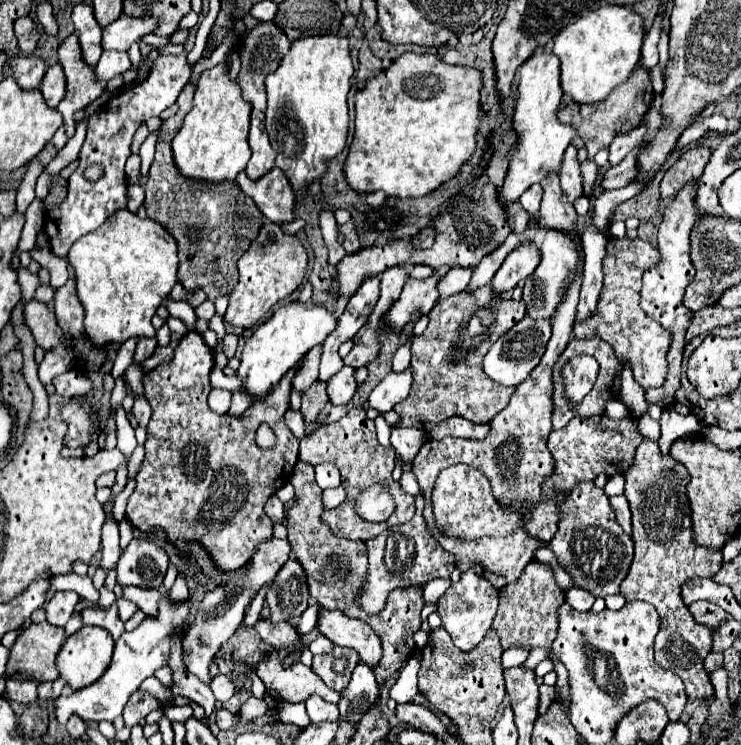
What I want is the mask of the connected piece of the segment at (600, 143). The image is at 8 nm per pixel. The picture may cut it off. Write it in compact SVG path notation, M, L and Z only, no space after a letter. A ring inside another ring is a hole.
M633 70L629 80L625 84L617 86L605 100L595 102L595 104L569 104L569 106L561 108L557 114L559 114L561 122L565 122L573 130L577 130L579 138L587 146L589 158L593 158L597 154L597 150L607 148L617 134L629 130L629 128L635 128L639 124L635 118L645 116L651 108L651 102L653 102L653 88L651 88L647 70Z

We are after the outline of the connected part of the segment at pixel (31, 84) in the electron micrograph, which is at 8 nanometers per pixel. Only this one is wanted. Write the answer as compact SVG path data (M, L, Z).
M7 54L7 64L13 70L13 76L19 82L19 86L25 90L37 88L43 80L45 70L47 70L45 62L41 58L35 58L35 56Z

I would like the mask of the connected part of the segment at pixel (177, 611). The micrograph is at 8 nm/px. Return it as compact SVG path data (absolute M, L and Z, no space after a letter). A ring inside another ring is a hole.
M165 596L161 600L161 608L159 608L157 618L145 618L133 632L123 632L121 634L121 638L115 642L111 664L99 680L95 680L93 684L81 688L81 690L71 692L71 694L61 694L55 700L55 718L57 718L57 722L61 726L65 726L67 720L73 714L77 714L85 722L101 722L101 720L113 722L117 716L121 716L123 706L127 704L129 696L141 686L141 682L147 676L153 676L153 672L157 668L167 664L171 634L175 630L179 630L179 632L185 630L187 614L189 614L187 602L171 604L169 598Z

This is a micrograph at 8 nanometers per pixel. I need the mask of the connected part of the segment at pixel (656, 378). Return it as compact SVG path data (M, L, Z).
M609 238L607 256L603 258L605 284L601 290L601 304L591 320L585 324L575 324L575 338L591 338L593 334L601 336L615 350L615 356L621 364L629 364L633 370L633 378L639 382L643 390L663 386L667 378L667 352L671 346L671 332L665 330L659 322L649 318L639 306L641 292L641 276L647 268L655 266L661 260L657 248L653 248L645 240L629 240L629 238Z

